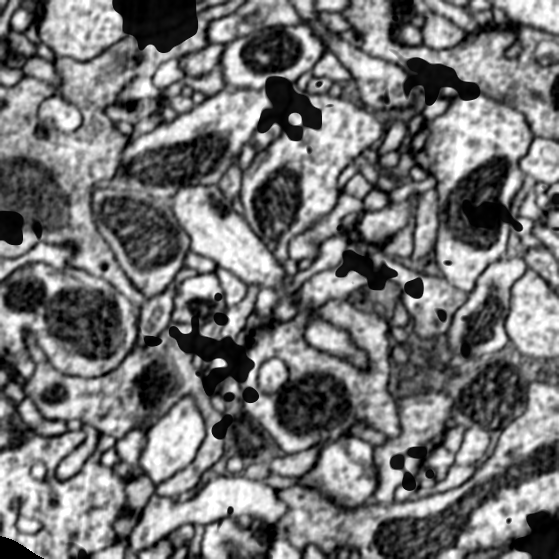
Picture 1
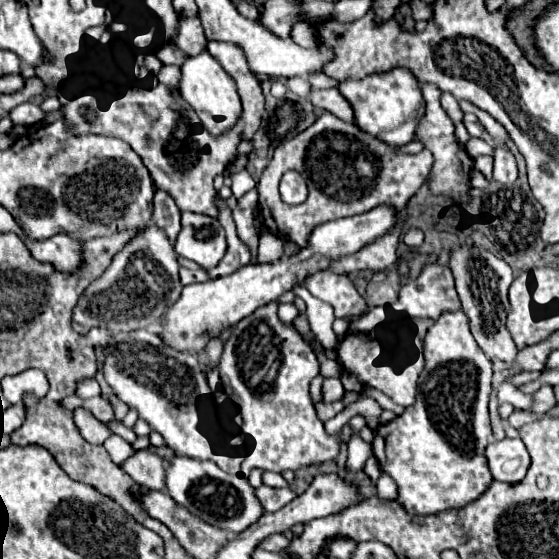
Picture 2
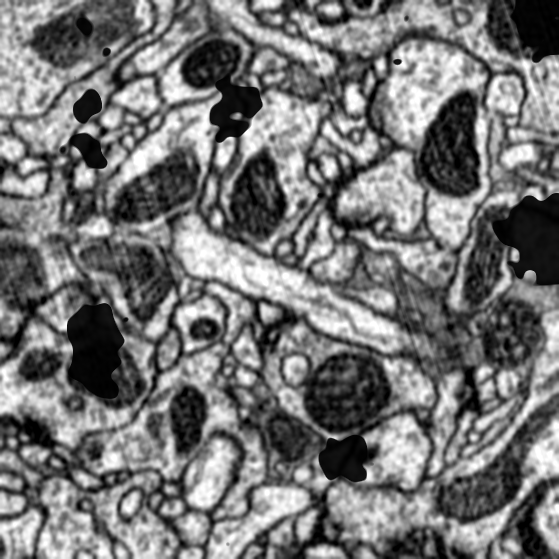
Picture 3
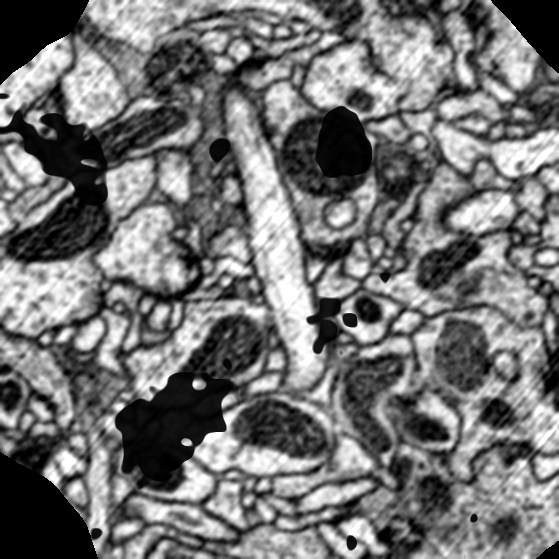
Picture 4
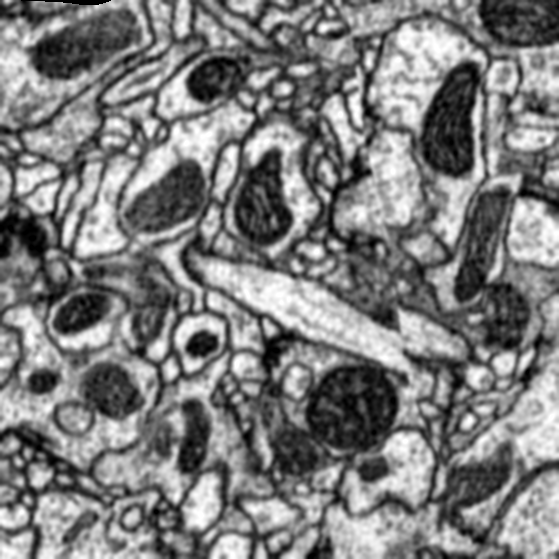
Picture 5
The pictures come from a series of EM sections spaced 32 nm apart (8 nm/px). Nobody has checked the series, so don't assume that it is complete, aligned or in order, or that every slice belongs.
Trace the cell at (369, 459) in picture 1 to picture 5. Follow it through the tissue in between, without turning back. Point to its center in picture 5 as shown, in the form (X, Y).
(402, 469)

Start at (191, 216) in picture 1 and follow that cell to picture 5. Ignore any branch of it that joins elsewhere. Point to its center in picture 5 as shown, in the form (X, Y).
(306, 309)

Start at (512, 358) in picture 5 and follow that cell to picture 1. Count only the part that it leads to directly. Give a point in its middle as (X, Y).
(476, 442)

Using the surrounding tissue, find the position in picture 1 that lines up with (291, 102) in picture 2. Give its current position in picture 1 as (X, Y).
(248, 455)

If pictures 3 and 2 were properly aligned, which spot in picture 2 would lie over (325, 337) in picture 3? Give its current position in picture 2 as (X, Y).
(323, 221)

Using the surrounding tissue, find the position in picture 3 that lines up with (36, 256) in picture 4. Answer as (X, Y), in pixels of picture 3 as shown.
(450, 104)

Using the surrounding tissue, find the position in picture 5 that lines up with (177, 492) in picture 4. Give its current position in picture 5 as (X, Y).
(182, 81)

